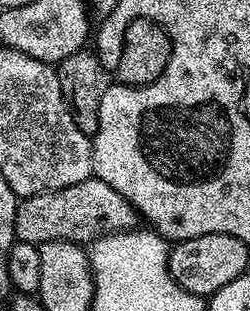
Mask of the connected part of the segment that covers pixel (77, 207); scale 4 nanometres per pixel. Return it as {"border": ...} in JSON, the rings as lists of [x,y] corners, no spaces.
{"border":[[[97,177],[88,178],[71,188],[59,188],[55,192],[43,192],[30,198],[22,198],[17,204],[16,241],[32,246],[45,242],[75,242],[92,244],[106,234],[119,234],[138,225],[139,215],[132,204],[111,184],[103,184]]]}

